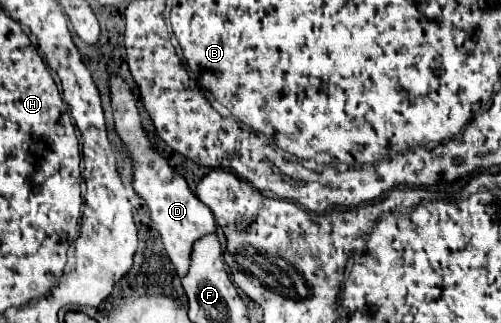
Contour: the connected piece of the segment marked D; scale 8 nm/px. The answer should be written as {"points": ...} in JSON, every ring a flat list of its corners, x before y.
{"points":[[111,76,109,84,111,84,111,106,113,106,113,116,115,116,115,130,119,138,125,142,133,158,133,188,147,202,151,220,161,234,165,252,171,258,179,278,183,278,189,270,193,244,207,234,215,234,215,228,217,228,215,218,211,210,189,190,185,178,179,176,173,168,169,168,169,164,151,148,151,142,147,140,147,134,141,128,139,110,137,110,137,104,133,100,129,86,117,76]]}

